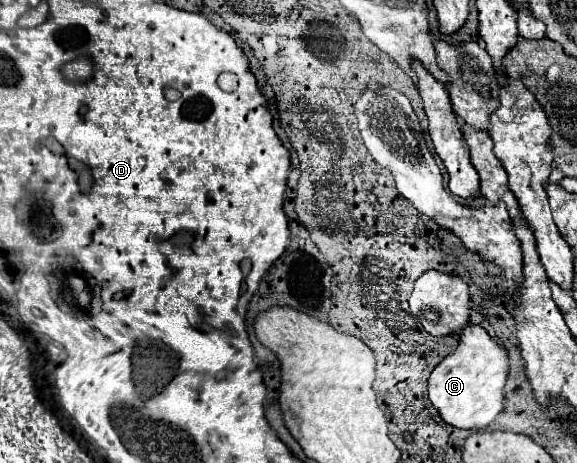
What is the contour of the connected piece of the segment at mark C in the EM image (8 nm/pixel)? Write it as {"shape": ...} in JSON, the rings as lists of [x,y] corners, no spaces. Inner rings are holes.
{"shape":[[[466,325],[454,353],[434,367],[428,379],[428,393],[440,417],[458,429],[482,429],[504,409],[504,385],[508,377],[508,355],[484,327]]]}

